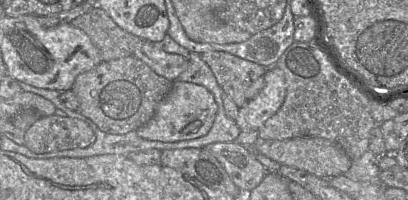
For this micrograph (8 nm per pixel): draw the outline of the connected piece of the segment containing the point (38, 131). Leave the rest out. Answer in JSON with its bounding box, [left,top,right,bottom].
[25,110,95,153]

